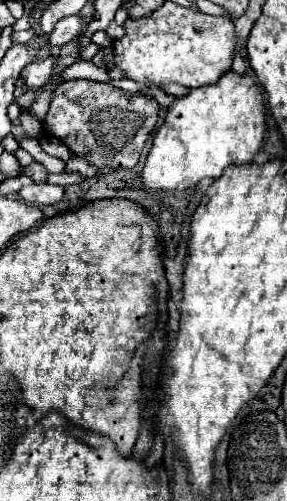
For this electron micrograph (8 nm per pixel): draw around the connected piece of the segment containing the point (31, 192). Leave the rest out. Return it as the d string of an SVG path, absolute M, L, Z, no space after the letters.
M29 184L19 190L19 196L23 202L33 206L49 206L63 198L63 186L53 184Z

